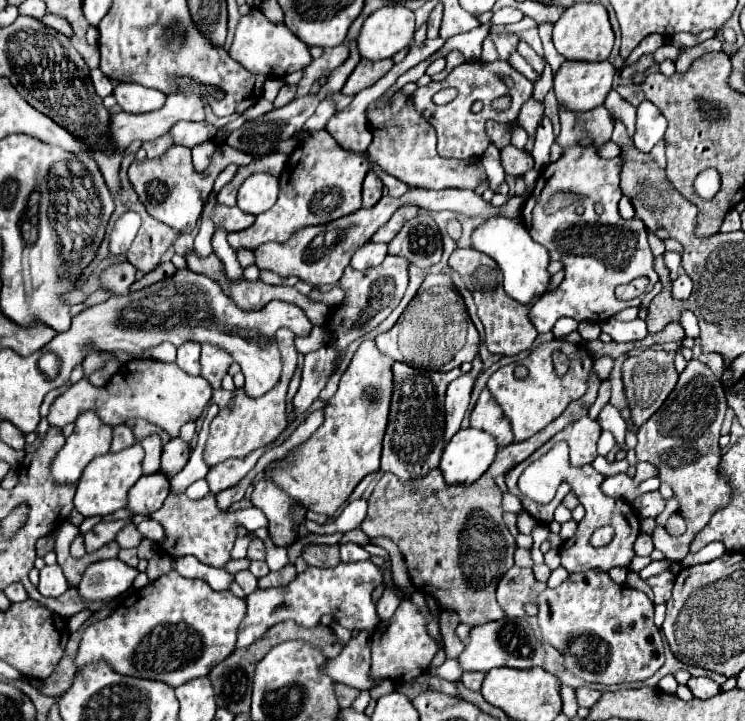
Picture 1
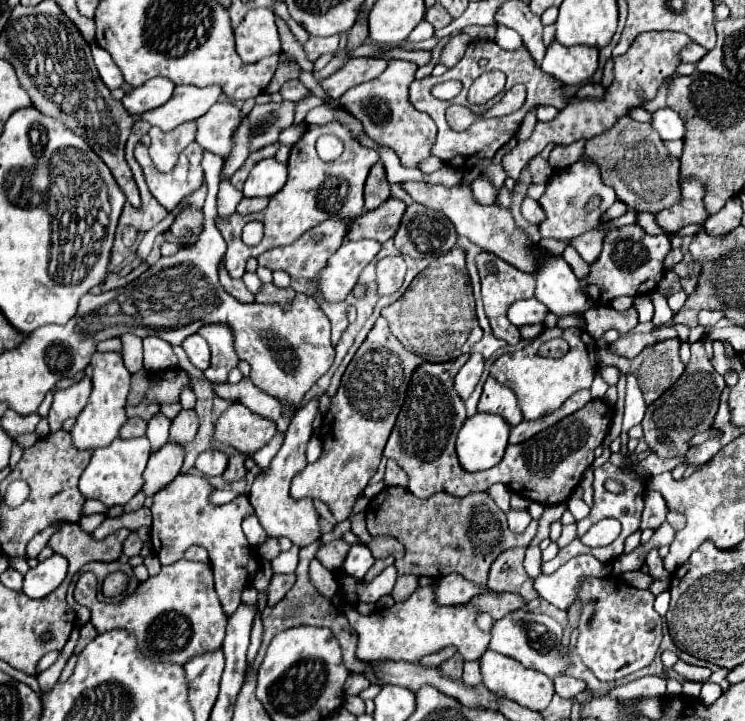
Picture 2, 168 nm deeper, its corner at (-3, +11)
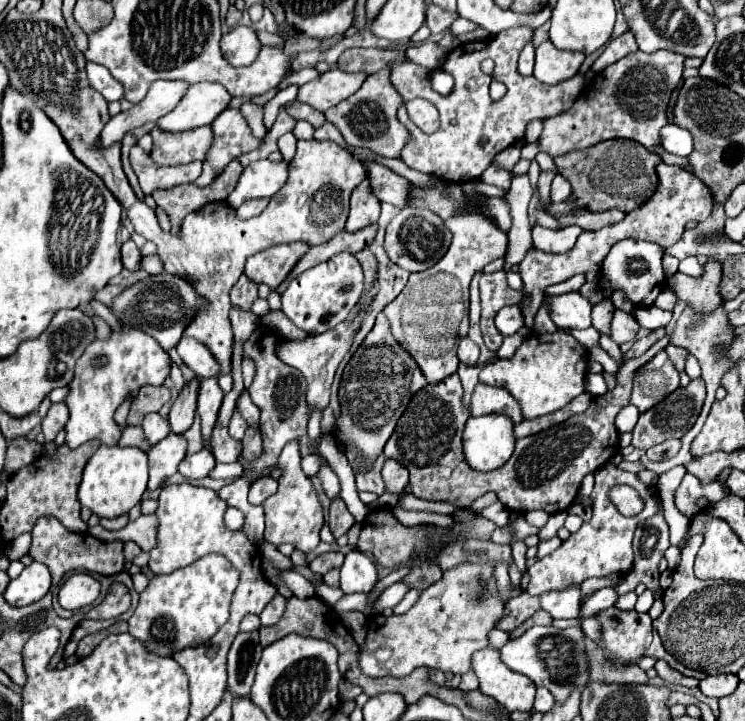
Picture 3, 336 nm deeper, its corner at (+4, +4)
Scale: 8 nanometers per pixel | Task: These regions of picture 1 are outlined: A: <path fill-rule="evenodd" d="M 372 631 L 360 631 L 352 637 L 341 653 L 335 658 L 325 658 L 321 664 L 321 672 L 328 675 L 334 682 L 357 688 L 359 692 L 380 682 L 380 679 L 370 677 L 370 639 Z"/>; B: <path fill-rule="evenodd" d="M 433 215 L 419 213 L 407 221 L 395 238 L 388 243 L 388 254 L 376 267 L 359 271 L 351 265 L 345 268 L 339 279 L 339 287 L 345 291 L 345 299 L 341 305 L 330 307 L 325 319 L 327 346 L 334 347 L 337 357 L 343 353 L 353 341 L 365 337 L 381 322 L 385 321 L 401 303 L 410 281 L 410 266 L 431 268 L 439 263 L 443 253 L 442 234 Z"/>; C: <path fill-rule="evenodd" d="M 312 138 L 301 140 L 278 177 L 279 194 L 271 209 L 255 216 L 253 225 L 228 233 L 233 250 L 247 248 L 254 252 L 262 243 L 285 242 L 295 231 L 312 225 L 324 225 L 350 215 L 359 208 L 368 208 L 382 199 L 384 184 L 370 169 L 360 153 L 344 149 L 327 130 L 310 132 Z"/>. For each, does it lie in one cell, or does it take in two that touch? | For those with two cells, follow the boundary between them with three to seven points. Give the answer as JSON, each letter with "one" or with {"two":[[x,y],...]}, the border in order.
{"A":"one","B":{"two":[[388,254],[399,254],[410,265]]},"C":{"two":[[370,169],[361,183],[362,207]]}}

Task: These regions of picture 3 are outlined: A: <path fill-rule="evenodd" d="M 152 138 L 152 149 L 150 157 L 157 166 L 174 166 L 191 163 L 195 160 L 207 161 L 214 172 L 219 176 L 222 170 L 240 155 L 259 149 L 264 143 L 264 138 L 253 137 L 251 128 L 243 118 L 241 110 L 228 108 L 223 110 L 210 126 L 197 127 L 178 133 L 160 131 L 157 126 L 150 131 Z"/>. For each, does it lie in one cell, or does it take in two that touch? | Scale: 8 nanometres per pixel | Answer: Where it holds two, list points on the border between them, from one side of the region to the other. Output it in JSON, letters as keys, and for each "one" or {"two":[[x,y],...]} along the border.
{"A":{"two":[[210,126],[211,144],[207,149],[204,160]]}}

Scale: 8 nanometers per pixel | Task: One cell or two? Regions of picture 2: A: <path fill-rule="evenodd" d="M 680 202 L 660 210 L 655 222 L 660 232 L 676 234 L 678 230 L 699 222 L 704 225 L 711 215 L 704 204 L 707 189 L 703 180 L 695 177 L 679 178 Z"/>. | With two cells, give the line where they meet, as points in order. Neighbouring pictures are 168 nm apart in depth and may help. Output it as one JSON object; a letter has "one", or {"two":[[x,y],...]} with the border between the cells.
{"A":"one"}

